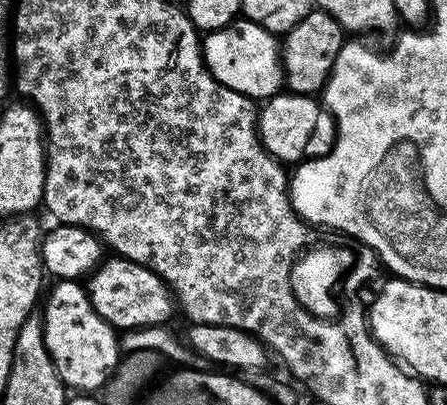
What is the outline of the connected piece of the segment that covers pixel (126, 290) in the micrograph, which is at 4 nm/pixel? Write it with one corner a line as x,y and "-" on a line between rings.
110,257
88,279
88,292
95,311
111,327
123,332
169,324
176,315
176,300
169,287
156,273
130,259

